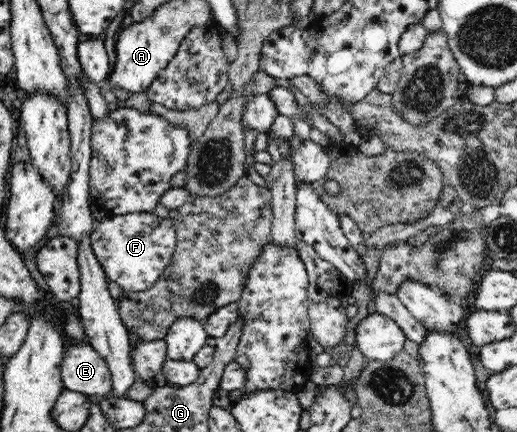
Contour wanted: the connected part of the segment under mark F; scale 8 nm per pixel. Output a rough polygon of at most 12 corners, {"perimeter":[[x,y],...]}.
{"perimeter":[[152,212],[108,215],[90,246],[126,292],[157,284],[177,228]]}

